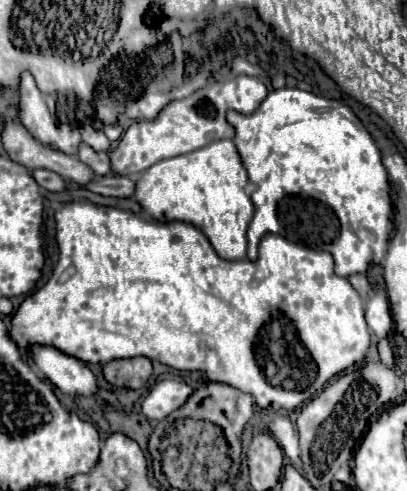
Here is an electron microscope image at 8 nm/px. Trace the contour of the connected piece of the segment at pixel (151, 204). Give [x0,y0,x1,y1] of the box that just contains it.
[135,140,253,260]

